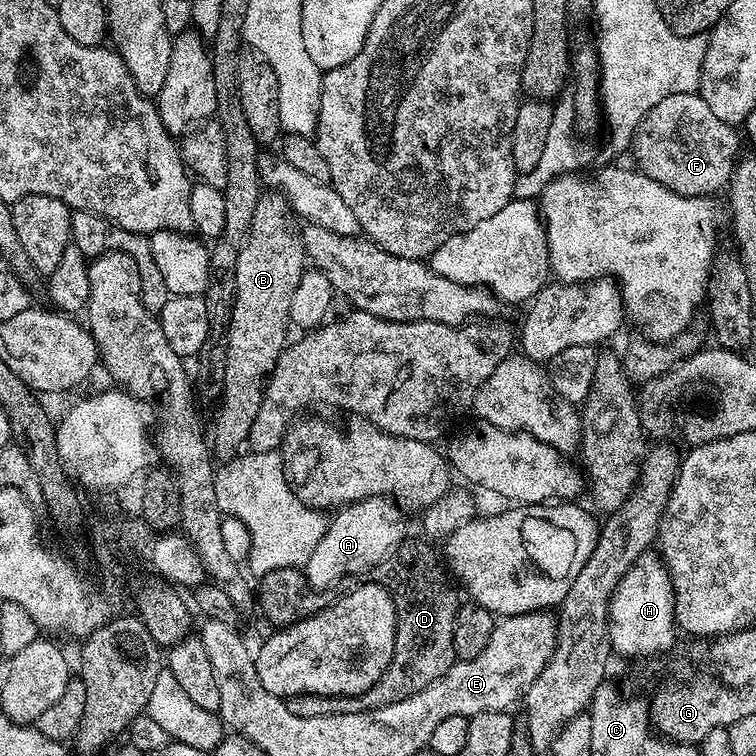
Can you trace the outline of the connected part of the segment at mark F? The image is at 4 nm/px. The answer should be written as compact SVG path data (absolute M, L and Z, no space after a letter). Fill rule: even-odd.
M696 92L686 94L670 94L670 98L662 98L654 110L650 110L632 135L630 156L633 156L635 167L644 172L654 182L662 182L670 190L683 196L711 197L712 192L727 189L728 180L732 176L732 169L736 167L738 153L741 151L741 137L736 137L737 129L731 124L722 122L722 118L710 111L710 106Z

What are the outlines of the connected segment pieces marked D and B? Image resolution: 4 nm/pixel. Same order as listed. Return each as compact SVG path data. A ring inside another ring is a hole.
M405 539L397 544L382 565L382 582L396 608L394 654L382 678L361 696L293 696L287 701L290 714L298 714L302 718L358 714L371 708L402 702L442 678L456 663L454 618L457 617L460 598L448 582L450 576L437 549L435 552L432 549L435 547L427 539L419 539Z
M275 190L263 193L254 206L254 222L250 222L248 237L238 254L236 263L236 296L232 299L232 313L226 325L226 347L224 350L224 371L222 385L224 384L224 397L220 400L220 409L216 412L216 421L210 424L210 448L215 459L232 460L236 451L247 445L250 426L254 426L254 418L262 406L264 386L271 376L278 358L286 347L290 329L290 297L298 286L302 274L306 271L306 253L304 241L298 231L298 224L288 199Z

